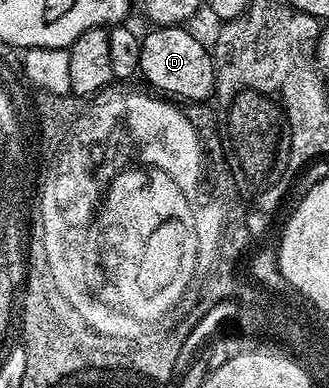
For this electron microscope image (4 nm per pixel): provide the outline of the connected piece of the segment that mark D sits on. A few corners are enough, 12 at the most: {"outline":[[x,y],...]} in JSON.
{"outline":[[179,25],[149,28],[140,73],[161,94],[204,101],[209,46]]}

